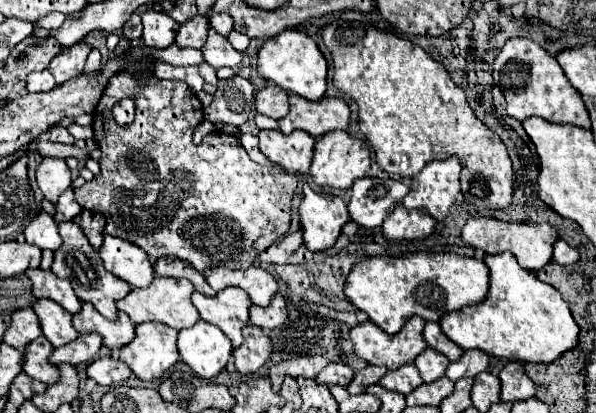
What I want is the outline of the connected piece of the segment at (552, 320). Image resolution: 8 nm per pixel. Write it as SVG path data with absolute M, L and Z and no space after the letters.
M512 253L486 255L484 263L490 269L488 297L474 307L448 313L440 327L444 335L462 349L480 349L498 359L522 363L552 363L566 351L578 347L578 325L572 319L568 303L562 295L542 283L534 273L522 269Z

